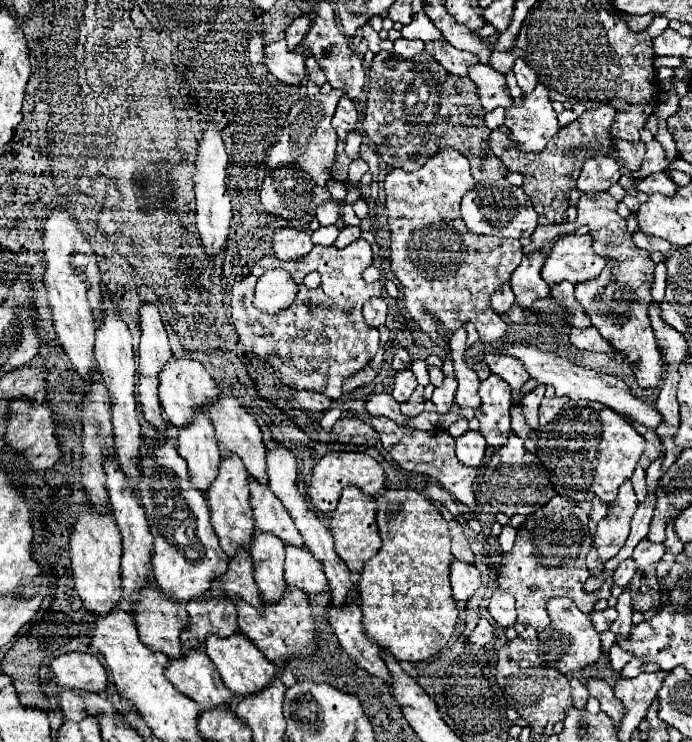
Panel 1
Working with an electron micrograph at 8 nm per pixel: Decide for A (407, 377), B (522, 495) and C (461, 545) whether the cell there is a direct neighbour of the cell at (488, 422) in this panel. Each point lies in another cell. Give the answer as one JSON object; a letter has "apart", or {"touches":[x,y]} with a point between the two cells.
{"A":"apart","B":{"touches":[506,441]},"C":"apart"}

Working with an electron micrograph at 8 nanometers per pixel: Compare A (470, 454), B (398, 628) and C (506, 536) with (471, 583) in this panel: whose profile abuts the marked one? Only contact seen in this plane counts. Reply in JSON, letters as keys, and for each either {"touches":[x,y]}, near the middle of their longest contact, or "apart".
{"A":"apart","B":{"touches":[450,583]},"C":"apart"}

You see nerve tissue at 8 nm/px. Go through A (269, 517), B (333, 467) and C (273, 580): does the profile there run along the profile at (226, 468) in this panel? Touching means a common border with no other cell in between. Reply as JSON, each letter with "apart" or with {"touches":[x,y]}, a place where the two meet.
{"A":{"touches":[249,503]},"B":"apart","C":{"touches":[251,539]}}

